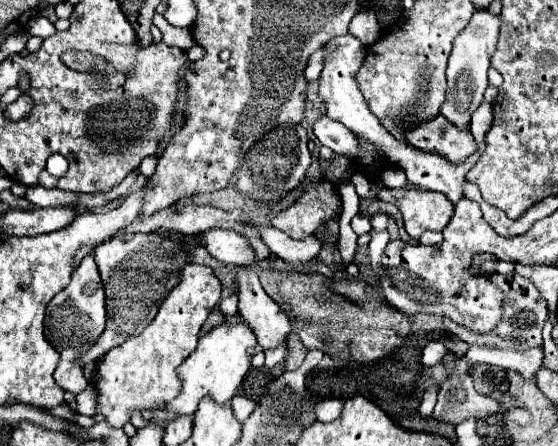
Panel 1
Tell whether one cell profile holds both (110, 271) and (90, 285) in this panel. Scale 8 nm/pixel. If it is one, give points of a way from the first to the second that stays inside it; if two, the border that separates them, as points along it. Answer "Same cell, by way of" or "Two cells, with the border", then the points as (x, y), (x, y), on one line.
Two cells, with the border (79, 364), (77, 363), (78, 358), (82, 357), (97, 342), (106, 325), (105, 290), (103, 289), (103, 282), (97, 262), (94, 256), (91, 255)

